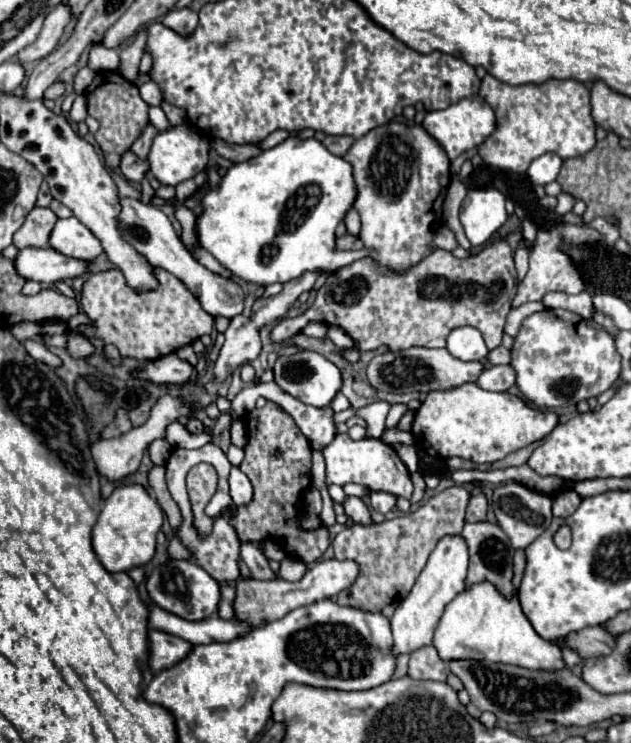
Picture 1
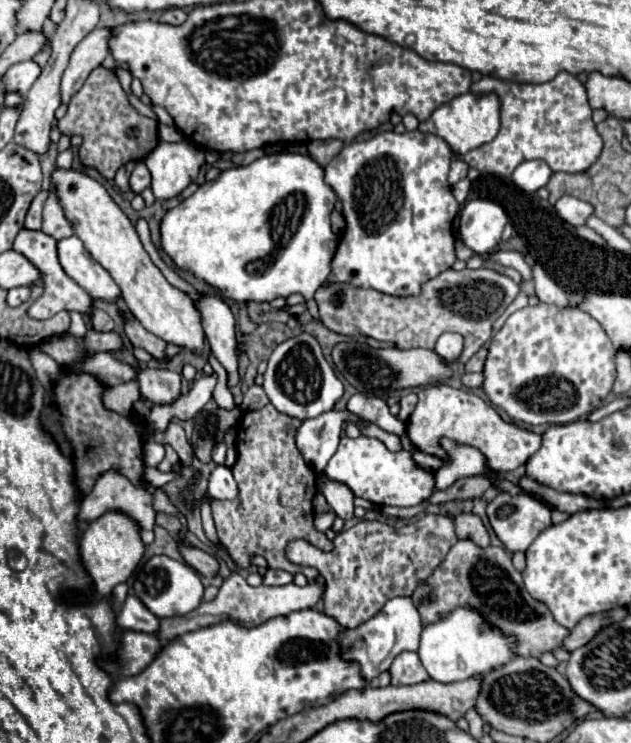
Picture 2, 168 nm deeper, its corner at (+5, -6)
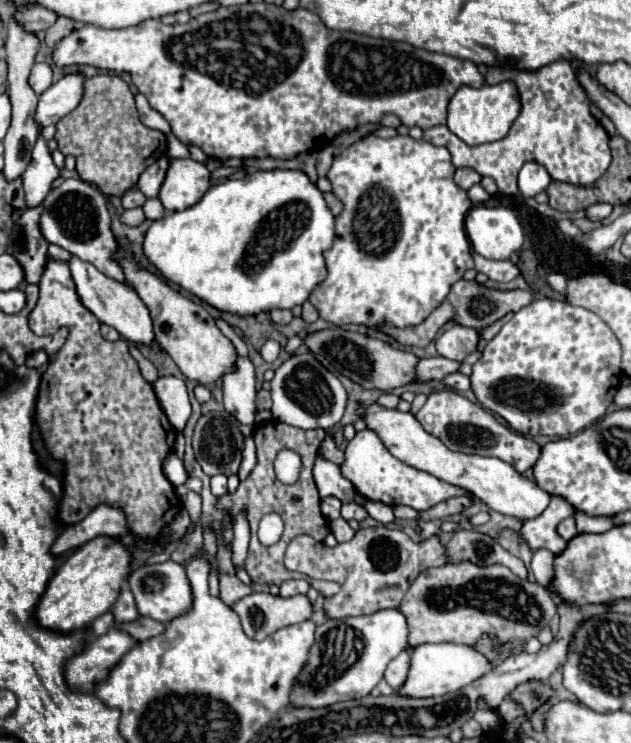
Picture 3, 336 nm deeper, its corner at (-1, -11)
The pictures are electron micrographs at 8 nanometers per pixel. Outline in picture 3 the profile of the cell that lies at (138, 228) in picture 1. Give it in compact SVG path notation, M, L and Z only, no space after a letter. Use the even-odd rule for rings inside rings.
M238 356L238 372L222 378L224 408L240 424L254 424L256 416L256 376L248 358Z

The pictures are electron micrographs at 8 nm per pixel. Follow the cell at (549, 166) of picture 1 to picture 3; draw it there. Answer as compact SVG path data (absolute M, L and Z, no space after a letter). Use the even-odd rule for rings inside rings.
M526 162L518 174L518 190L524 198L532 198L538 192L546 190L550 184L550 174L546 172L546 168L542 168L536 162Z

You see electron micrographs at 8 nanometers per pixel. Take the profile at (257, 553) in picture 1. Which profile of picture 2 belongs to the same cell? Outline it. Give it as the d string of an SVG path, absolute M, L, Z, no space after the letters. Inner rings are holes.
M274 569L274 573L266 573L264 575L264 585L288 585L292 583L292 575L282 571L282 569Z

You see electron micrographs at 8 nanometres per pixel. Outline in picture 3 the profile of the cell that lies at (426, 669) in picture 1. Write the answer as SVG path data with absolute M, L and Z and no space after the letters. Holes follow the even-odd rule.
M400 652L394 660L390 660L390 664L386 666L384 678L386 682L396 690L402 686L402 680L406 680L406 672L408 672L408 664L410 664L410 654L408 652Z

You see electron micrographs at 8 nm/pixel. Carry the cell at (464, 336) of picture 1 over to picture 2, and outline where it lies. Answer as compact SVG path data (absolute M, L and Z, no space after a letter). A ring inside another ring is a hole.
M444 333L444 335L438 337L434 351L446 363L454 363L456 359L460 359L460 355L464 351L464 337L460 333Z

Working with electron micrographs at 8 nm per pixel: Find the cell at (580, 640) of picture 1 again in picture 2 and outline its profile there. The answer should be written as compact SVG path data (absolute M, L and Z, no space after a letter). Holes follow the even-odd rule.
M460 539L448 551L448 555L440 563L440 567L436 567L436 571L412 593L412 599L414 599L416 607L420 607L420 615L424 619L424 625L434 623L438 617L444 617L448 611L452 611L456 607L472 607L472 609L480 611L492 625L500 627L504 633L514 635L518 639L516 655L522 655L522 657L536 657L536 659L540 659L542 653L552 653L556 649L562 649L564 647L564 639L570 635L570 631L566 627L560 627L552 619L552 613L542 603L536 603L536 599L532 599L524 591L522 575L514 569L512 559L506 553L506 549L492 547L492 545L490 547L480 547L472 539Z

